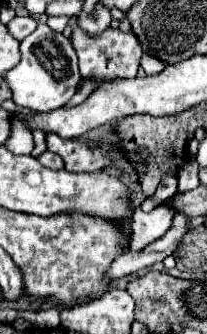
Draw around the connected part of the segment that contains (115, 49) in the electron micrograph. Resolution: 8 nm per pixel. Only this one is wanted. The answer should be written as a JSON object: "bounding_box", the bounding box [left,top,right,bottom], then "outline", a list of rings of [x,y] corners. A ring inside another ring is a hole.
{"bounding_box":[69,17,143,81],"outline":[[[77,17],[69,19],[69,27],[73,29],[71,33],[71,43],[77,51],[79,57],[79,69],[83,79],[93,79],[93,81],[103,81],[103,79],[117,79],[117,77],[135,77],[139,71],[139,61],[143,55],[141,43],[137,39],[137,35],[133,33],[133,29],[129,31],[121,31],[119,27],[113,29],[105,29],[99,37],[89,37],[79,25],[77,25]]]}

